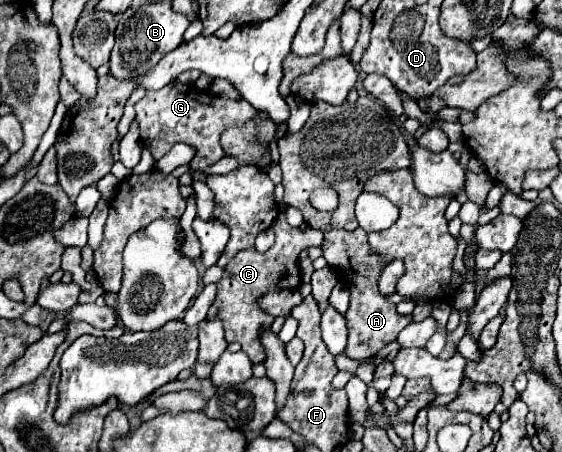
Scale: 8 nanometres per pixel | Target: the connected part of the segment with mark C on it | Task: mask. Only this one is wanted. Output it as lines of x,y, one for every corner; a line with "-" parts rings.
281,212
277,220
273,222
275,230
275,244
267,252
257,252
255,248
247,248
237,252
231,262
225,266
223,278
217,282
217,298
209,310
209,316
221,318
225,324
225,340
227,342
239,342
243,346
243,352
249,356
253,364
265,362
265,350
259,342
259,336
263,330
271,330
271,324
275,316
267,314
259,306
259,298
285,288
299,288
301,276
299,276
299,252
309,246
321,246
323,232
309,228
305,234
299,228
293,228
287,224
285,214

